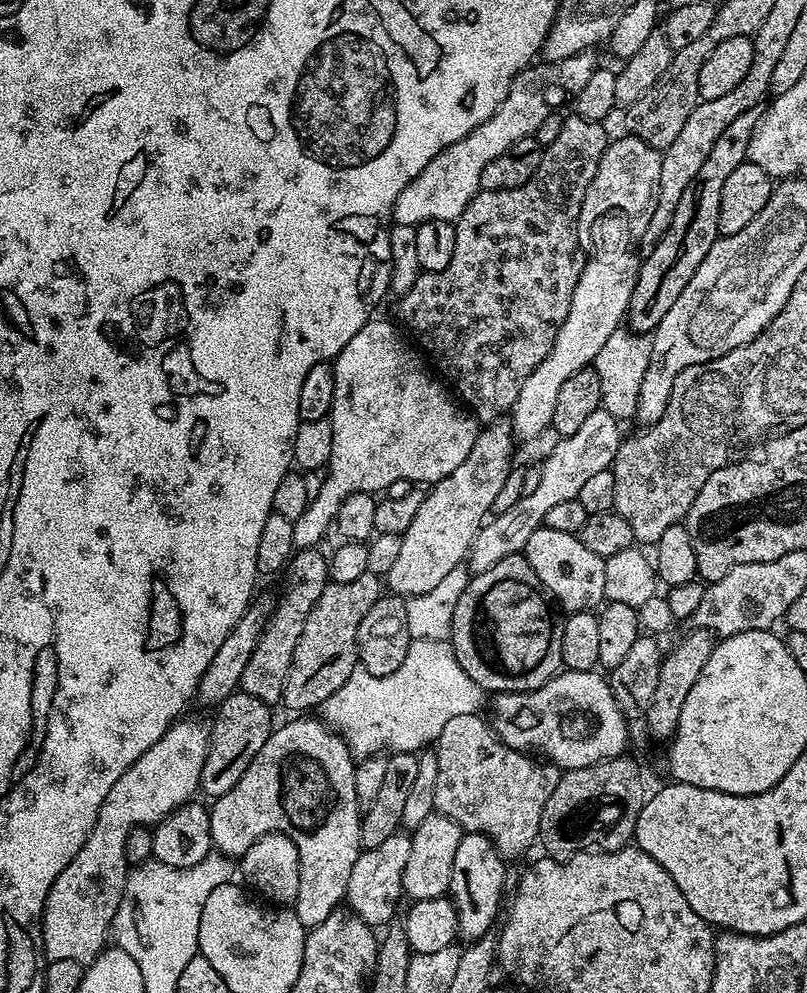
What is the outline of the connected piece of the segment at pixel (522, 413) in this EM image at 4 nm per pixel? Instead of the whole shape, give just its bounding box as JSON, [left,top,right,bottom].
[510,218,638,440]

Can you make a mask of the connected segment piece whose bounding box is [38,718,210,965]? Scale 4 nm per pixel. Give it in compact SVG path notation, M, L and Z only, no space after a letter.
M187 718L178 720L166 730L166 734L161 740L154 742L154 746L150 746L150 750L146 750L146 754L142 754L142 758L138 758L128 767L126 774L122 774L122 778L118 778L118 782L114 782L114 786L110 786L110 794L106 794L106 798L98 810L96 824L86 838L82 850L78 850L78 854L74 854L74 858L66 866L66 870L62 870L62 874L58 874L58 878L54 878L54 882L50 886L50 894L44 903L44 915L41 916L38 925L42 952L48 960L74 958L79 964L87 965L95 960L105 947L110 936L112 919L122 902L122 894L130 871L129 862L124 857L126 838L130 834L130 830L159 824L175 808L181 808L184 804L189 803L195 797L192 795L197 795L202 778L202 766L206 762L208 753L209 731L209 725L205 721L203 724L200 720L187 720Z

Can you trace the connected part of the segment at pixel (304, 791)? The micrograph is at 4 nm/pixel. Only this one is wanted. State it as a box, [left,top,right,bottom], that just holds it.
[208,718,362,929]

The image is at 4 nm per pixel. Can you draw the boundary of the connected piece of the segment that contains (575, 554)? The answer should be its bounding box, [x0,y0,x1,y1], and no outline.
[522,526,605,613]

